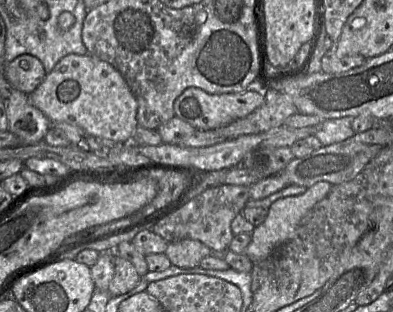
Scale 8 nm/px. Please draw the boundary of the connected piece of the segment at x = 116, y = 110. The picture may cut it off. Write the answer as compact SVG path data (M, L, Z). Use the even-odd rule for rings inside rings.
M90 54L63 57L29 97L51 122L67 122L105 140L131 142L138 127L138 102L125 78L110 63Z

